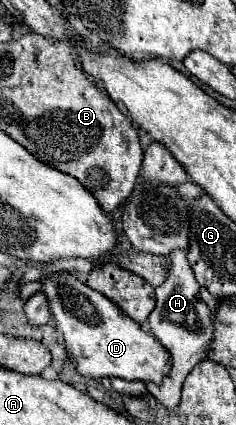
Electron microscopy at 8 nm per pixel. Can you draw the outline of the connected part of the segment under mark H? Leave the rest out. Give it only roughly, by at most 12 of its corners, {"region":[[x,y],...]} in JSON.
{"region":[[186,251],[168,255],[148,325],[172,369],[148,391],[176,407],[212,341]]}

